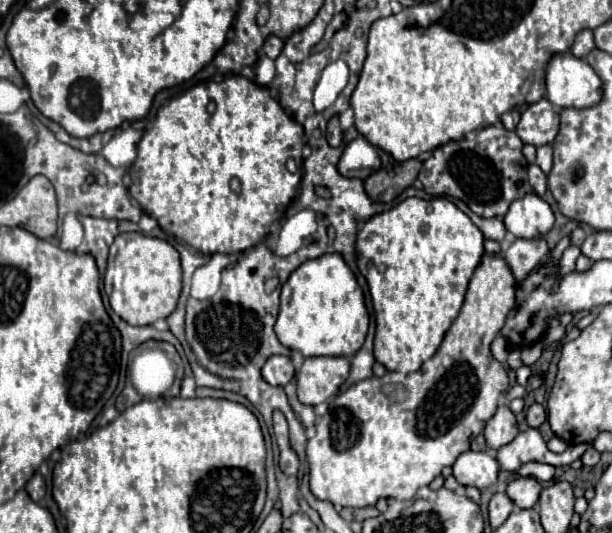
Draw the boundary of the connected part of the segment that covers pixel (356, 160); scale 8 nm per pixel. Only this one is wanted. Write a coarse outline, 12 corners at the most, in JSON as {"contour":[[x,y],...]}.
{"contour":[[365,137],[345,145],[343,177],[365,179],[381,167],[377,147]]}

